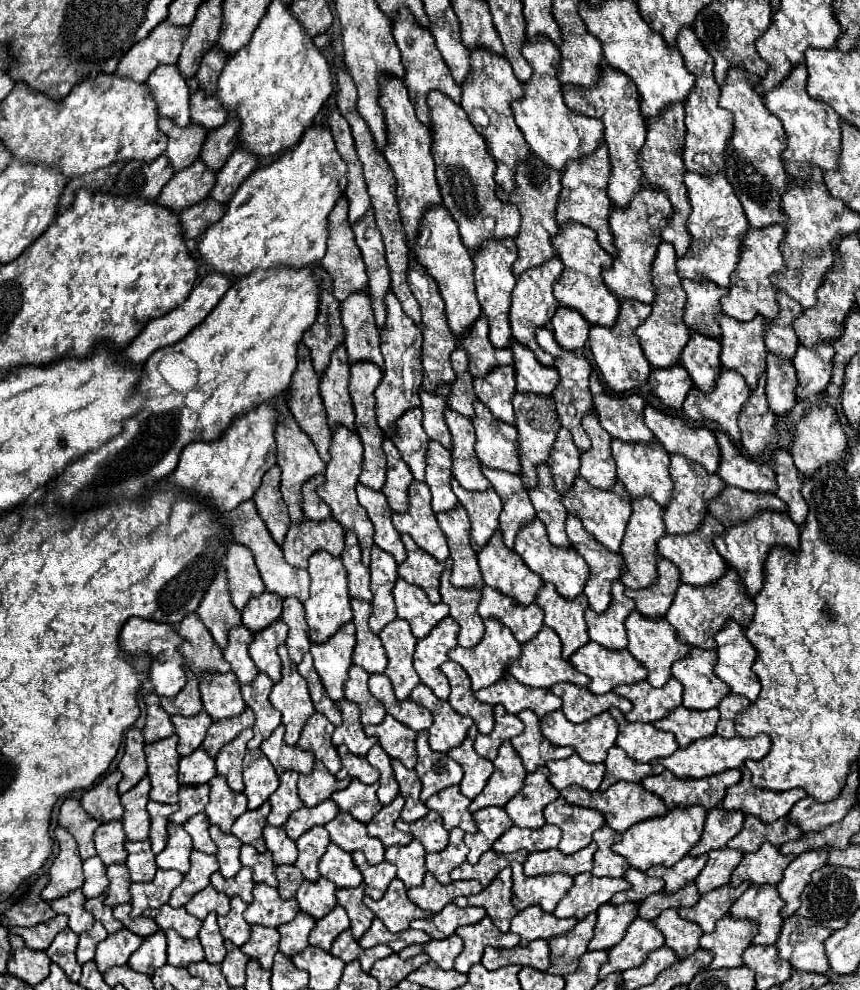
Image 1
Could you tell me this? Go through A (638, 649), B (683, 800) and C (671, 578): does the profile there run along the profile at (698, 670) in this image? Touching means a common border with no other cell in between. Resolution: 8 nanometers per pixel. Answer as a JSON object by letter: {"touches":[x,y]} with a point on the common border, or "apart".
{"A":{"touches":[679,660]},"B":"apart","C":"apart"}

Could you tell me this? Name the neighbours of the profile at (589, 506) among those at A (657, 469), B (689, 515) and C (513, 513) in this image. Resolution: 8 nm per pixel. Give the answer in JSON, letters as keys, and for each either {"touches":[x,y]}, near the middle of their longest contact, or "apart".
{"A":{"touches":[626,489]},"B":"apart","C":"apart"}

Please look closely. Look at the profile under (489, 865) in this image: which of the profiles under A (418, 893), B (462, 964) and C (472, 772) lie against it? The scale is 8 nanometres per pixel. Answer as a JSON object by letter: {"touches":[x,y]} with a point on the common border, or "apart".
{"A":{"touches":[470,879]},"B":"apart","C":"apart"}

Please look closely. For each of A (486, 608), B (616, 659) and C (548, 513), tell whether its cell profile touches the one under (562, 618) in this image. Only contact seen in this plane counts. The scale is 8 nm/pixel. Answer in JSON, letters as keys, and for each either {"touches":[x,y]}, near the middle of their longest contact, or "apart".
{"A":{"touches":[542,610]},"B":{"touches":[578,649]},"C":"apart"}

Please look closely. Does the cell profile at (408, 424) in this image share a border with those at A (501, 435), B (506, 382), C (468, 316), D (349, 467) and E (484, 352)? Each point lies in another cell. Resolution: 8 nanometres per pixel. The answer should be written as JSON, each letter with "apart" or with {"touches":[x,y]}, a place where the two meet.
{"A":"apart","B":"apart","C":"apart","D":"apart","E":"apart"}

